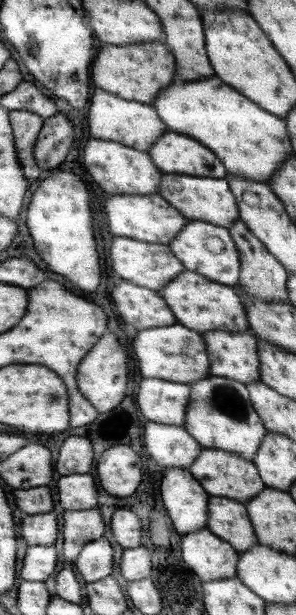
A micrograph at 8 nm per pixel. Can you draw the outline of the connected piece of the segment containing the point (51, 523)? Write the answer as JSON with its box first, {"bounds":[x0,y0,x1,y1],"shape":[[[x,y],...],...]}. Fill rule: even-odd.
{"bounds":[20,511,58,546],"shape":[[[52,511],[26,515],[21,521],[20,536],[27,546],[52,545],[58,536],[58,520]]]}

